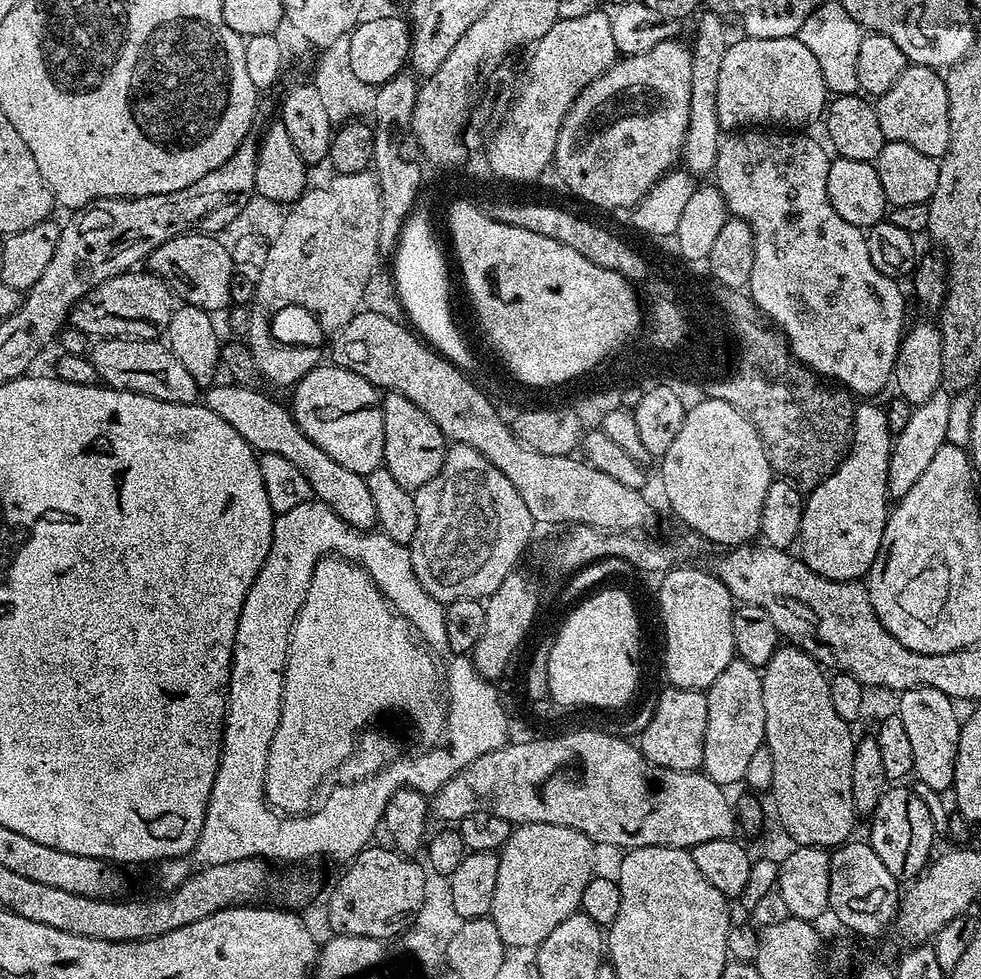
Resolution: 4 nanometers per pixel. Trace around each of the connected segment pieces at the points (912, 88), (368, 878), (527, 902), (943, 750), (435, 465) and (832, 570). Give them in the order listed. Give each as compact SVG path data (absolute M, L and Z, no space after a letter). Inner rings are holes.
M909 63L908 68L902 70L898 82L894 82L894 86L890 86L890 90L886 90L886 94L878 97L874 107L878 114L878 126L882 126L885 141L906 142L906 146L914 146L914 150L919 150L922 154L937 158L944 156L948 152L948 143L950 142L948 95L944 85L944 76L937 69Z
M391 846L363 848L357 856L351 857L348 869L340 876L336 889L328 896L328 924L337 936L362 935L385 942L391 941L391 936L399 937L407 929L413 927L415 916L421 914L424 907L424 878L425 869L415 864L415 859L405 853L397 852Z
M522 824L513 827L510 838L498 853L500 857L498 862L498 886L494 886L494 898L492 899L492 911L490 913L490 917L497 924L498 932L507 947L534 946L539 948L541 942L546 938L546 934L550 934L550 930L554 930L554 926L558 926L558 922L566 922L566 918L570 918L570 914L580 911L582 890L586 890L586 886L592 881L594 875L592 859L596 856L595 851L597 852L597 849L594 847L591 838L573 828L554 826L553 824Z
M918 686L899 693L898 700L900 700L898 714L902 718L902 726L906 726L906 734L914 753L912 771L915 779L920 779L932 792L947 793L954 782L954 762L958 758L958 738L962 723L962 716L956 713L957 705L951 696L942 694L942 690L934 690L930 686Z
M389 392L383 397L380 409L382 410L382 426L384 427L384 463L383 467L390 470L406 491L415 494L430 478L442 470L442 462L446 458L449 445L438 430L436 423L431 420L410 398L397 392Z
M880 404L855 405L850 443L842 461L820 485L807 493L804 501L798 555L814 574L831 580L859 581L867 577L890 511L888 463L893 439L887 428L885 409Z

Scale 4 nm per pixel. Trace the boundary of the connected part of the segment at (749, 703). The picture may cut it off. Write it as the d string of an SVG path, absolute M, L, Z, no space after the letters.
M733 658L730 666L726 666L726 670L722 670L722 674L718 674L706 689L706 742L702 771L718 785L739 785L750 758L754 758L759 748L765 747L766 706L762 706L761 675L761 669L750 666L750 662Z

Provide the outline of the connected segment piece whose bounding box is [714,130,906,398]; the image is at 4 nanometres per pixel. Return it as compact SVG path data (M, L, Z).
M736 130L725 135L720 141L720 149L716 155L714 187L719 192L723 192L724 200L728 203L729 213L735 219L744 220L752 227L752 233L754 234L754 270L748 279L747 291L750 293L753 302L767 314L787 340L792 355L806 367L815 371L817 376L827 378L837 385L843 386L849 393L856 396L858 394L860 398L876 398L876 395L887 384L889 387L892 380L892 368L896 365L900 338L906 331L904 296L900 293L899 286L896 285L899 283L893 277L882 274L882 270L878 270L878 266L874 266L874 262L870 262L870 246L868 245L865 229L850 226L850 222L846 222L846 218L842 218L842 214L838 214L838 210L834 210L826 190L826 178L830 174L830 166L832 165L829 149L823 143L820 145L818 141L800 135L804 134L797 134L792 130Z

